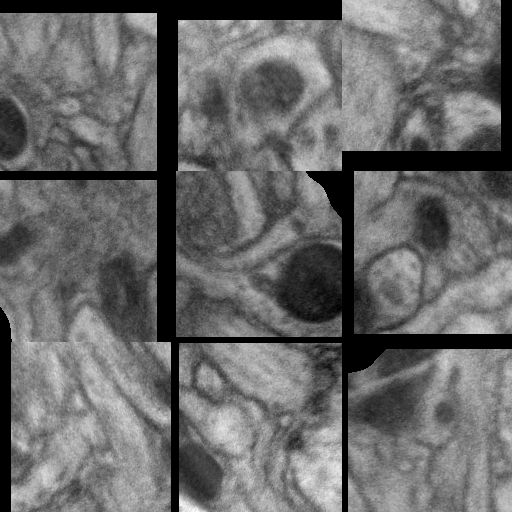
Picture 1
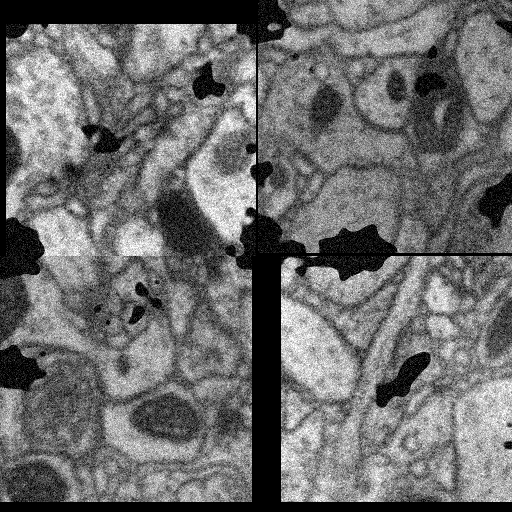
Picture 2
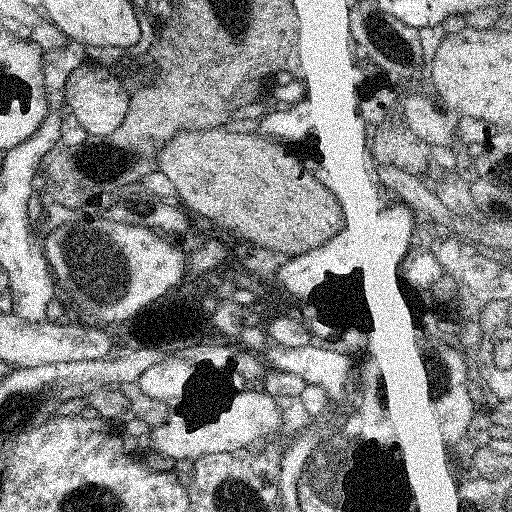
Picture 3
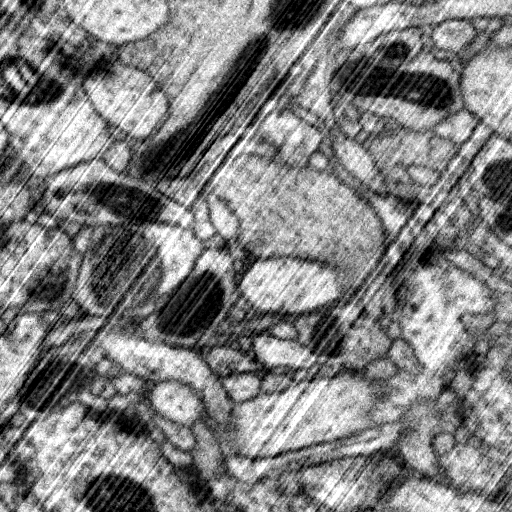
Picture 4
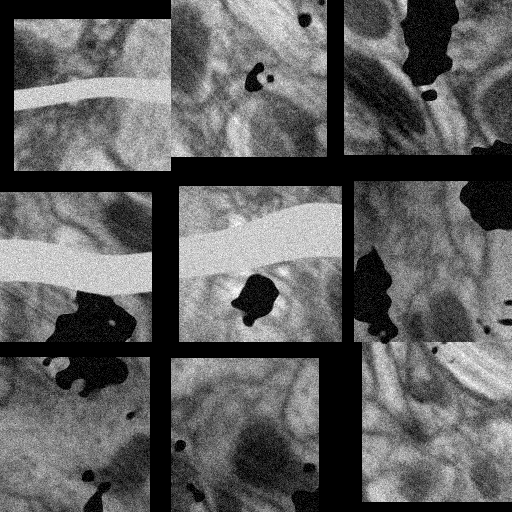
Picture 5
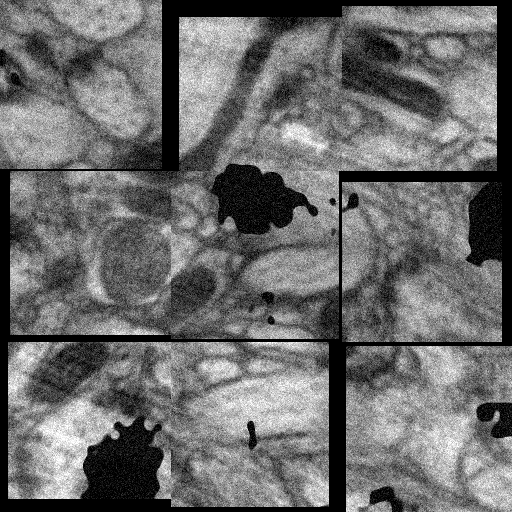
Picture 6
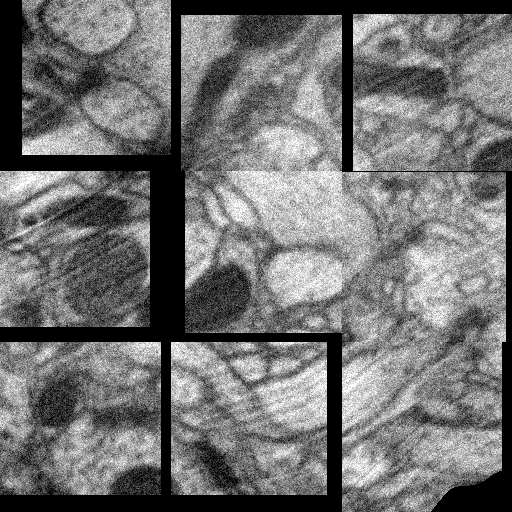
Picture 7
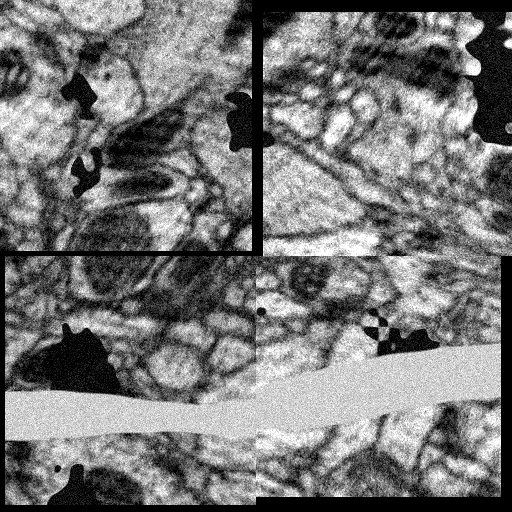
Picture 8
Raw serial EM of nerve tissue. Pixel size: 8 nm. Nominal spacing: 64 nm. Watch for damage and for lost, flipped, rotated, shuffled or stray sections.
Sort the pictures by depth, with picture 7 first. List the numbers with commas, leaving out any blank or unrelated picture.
7, 4, 6, 8, 5, 3, 1, 2

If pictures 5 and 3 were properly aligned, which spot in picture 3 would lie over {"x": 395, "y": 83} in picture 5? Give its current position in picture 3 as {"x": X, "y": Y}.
{"x": 36, "y": 384}

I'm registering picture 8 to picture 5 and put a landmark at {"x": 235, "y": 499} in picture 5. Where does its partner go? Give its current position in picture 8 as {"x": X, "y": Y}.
{"x": 150, "y": 176}

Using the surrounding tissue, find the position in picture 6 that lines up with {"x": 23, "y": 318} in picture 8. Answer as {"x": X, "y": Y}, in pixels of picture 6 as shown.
{"x": 40, "y": 317}

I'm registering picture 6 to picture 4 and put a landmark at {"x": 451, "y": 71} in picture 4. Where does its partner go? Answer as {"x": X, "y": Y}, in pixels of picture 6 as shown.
{"x": 442, "y": 81}

